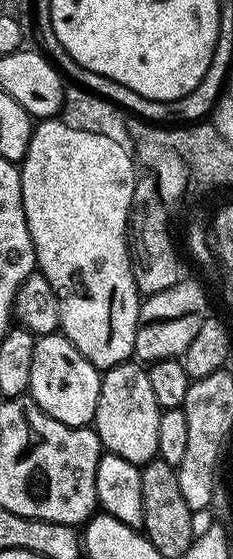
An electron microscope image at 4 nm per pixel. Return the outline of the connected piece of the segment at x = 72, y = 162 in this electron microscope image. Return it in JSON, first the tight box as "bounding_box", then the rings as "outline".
{"bounding_box":[19,118,143,370],"outline":[[[61,118],[34,123],[27,154],[19,164],[23,190],[23,214],[27,218],[27,230],[31,234],[31,242],[37,255],[37,268],[47,278],[47,282],[51,282],[51,290],[55,290],[55,298],[59,302],[60,335],[66,336],[75,346],[75,350],[79,350],[79,354],[83,354],[83,358],[87,358],[87,362],[91,362],[99,370],[114,368],[116,364],[124,364],[133,356],[137,319],[143,301],[141,293],[135,286],[131,240],[127,235],[130,231],[129,213],[133,207],[133,195],[139,179],[139,173],[133,169],[133,166],[135,167],[135,160],[128,147],[118,144],[114,139],[105,137],[97,131],[71,130],[71,127],[65,125]]]}

